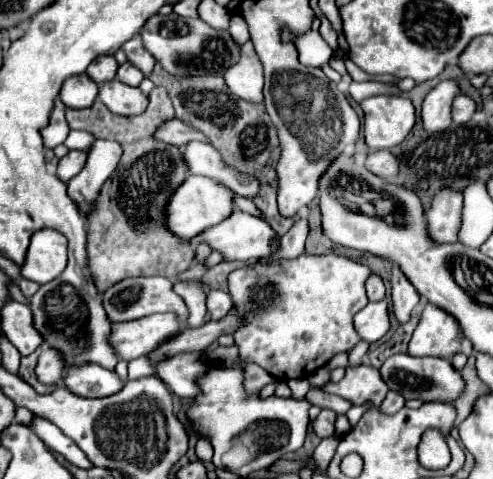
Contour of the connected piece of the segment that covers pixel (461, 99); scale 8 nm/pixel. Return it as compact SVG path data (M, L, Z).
M458 94L452 102L452 120L456 124L466 124L470 120L470 116L474 114L474 110L476 110L474 100L464 94Z

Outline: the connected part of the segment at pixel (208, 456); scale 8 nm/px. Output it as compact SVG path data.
M200 438L198 444L196 444L196 454L202 462L210 462L212 460L212 454L214 454L214 448L210 446L210 440L206 438Z

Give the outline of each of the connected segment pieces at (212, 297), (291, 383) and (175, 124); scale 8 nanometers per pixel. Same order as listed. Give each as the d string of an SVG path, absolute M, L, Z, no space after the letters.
M210 288L206 292L206 308L208 308L210 320L222 320L228 314L228 310L232 308L232 302L226 292Z
M306 378L290 379L287 381L288 386L291 389L292 396L296 399L305 398L311 385Z
M172 118L172 120L164 122L162 126L158 126L156 132L154 132L154 138L160 140L160 142L166 142L166 144L174 144L174 146L182 146L184 142L190 142L190 140L208 142L196 128L186 126L178 118Z

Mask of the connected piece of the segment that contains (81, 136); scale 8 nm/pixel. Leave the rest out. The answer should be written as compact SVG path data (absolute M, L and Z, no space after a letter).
M72 130L70 134L68 134L68 138L66 138L66 146L72 150L72 148L76 148L76 150L86 150L90 144L92 144L92 134L88 134L88 132L82 132L82 130Z

